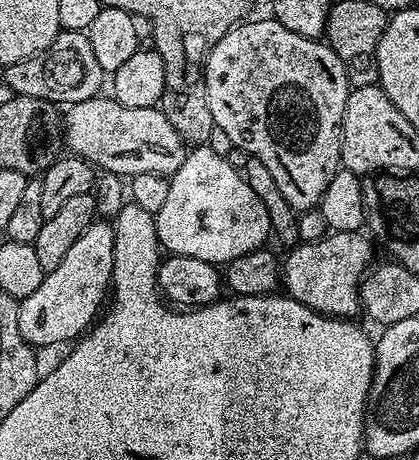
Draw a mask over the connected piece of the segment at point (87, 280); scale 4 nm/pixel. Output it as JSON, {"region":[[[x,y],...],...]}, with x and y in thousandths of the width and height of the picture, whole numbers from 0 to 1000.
{"region":[[[263,483],[217,485],[212,498],[174,524],[174,535],[155,548],[155,561],[138,572],[136,585],[110,591],[88,630],[45,659],[50,733],[60,733],[76,754],[100,759],[129,746],[167,748],[229,700],[265,622],[272,513],[274,498]]]}

